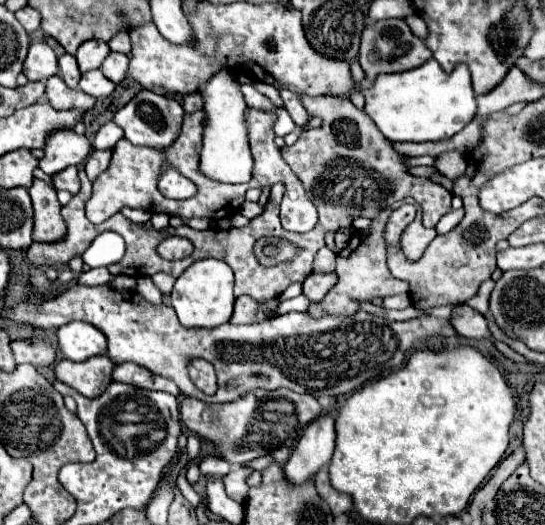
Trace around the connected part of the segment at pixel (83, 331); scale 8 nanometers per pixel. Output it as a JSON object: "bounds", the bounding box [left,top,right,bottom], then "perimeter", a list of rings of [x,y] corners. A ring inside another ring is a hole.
{"bounds":[57,321,107,361],"perimeter":[[[71,321],[59,327],[57,337],[65,359],[71,361],[85,361],[89,357],[107,353],[107,337],[85,321]]]}

